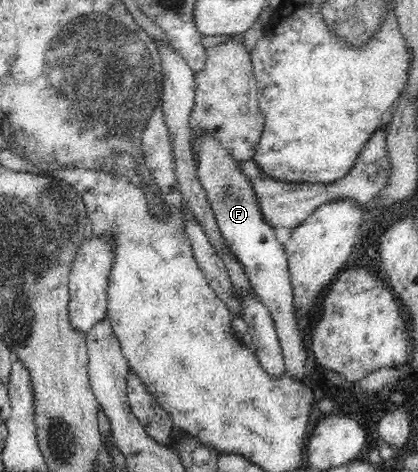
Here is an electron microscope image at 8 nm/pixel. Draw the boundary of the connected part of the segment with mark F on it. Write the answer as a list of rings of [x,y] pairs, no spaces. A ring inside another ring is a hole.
[[[201,132],[196,138],[193,135],[192,142],[197,158],[197,180],[206,191],[211,211],[215,212],[218,231],[222,233],[226,244],[241,263],[245,274],[249,276],[256,296],[271,312],[282,347],[287,375],[303,383],[309,375],[309,367],[305,343],[295,316],[293,285],[284,245],[277,241],[275,228],[268,225],[261,214],[252,182],[241,172],[240,166],[244,162],[235,161],[224,145],[207,132]]]

